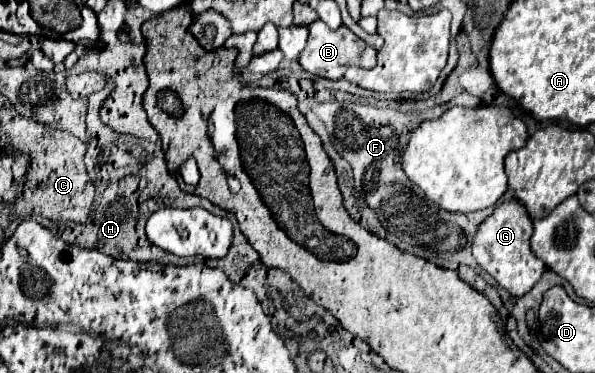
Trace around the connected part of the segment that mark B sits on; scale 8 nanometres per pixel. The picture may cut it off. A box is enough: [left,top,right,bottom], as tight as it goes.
[300,21,376,79]

